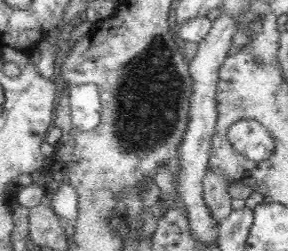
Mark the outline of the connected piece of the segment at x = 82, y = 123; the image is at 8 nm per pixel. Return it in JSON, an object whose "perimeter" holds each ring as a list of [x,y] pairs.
{"perimeter":[[[91,82],[71,85],[69,93],[69,126],[78,130],[91,131],[99,125],[101,98],[99,88]]]}

